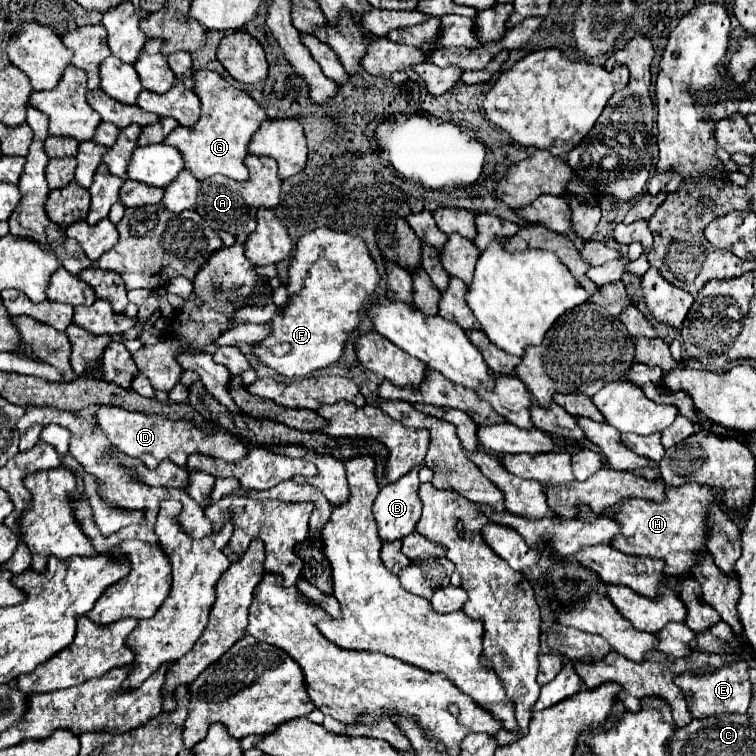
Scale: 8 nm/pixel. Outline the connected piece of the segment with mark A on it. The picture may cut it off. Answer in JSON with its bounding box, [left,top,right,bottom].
[195,155,281,237]

